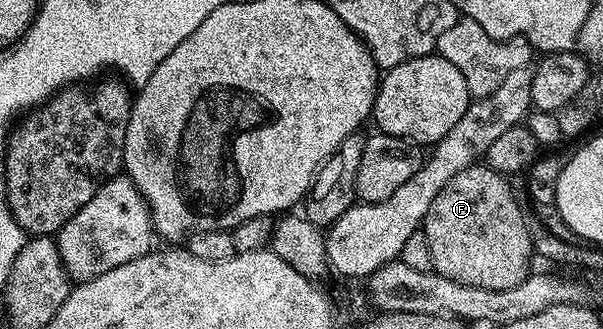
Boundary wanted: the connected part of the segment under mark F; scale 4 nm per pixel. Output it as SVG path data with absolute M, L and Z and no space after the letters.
M476 162L461 170L461 174L451 179L441 194L433 198L433 206L429 206L421 231L425 238L429 238L429 254L434 271L453 282L461 282L465 286L481 286L485 290L509 290L528 276L530 268L527 267L533 261L531 231L527 228L521 204L515 201L507 184L510 184L508 177L502 172L494 172L492 168Z

